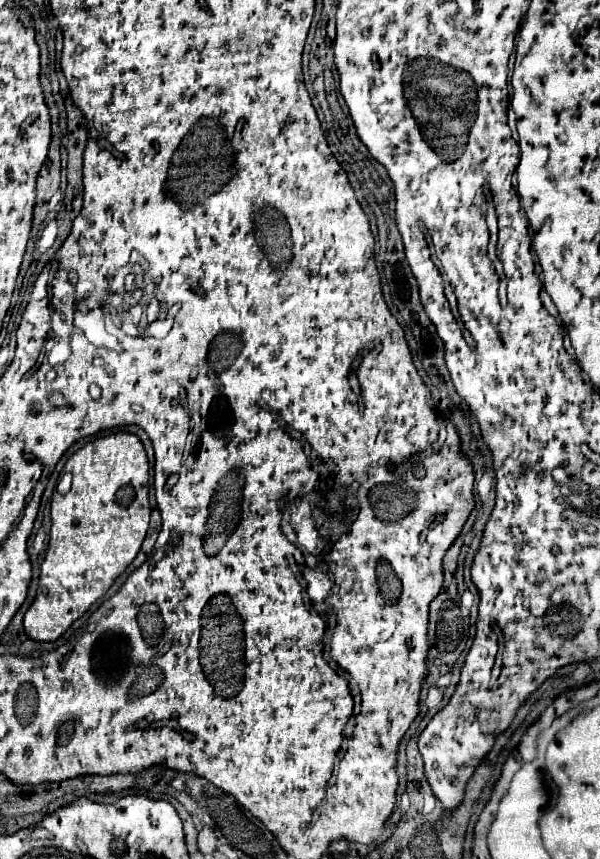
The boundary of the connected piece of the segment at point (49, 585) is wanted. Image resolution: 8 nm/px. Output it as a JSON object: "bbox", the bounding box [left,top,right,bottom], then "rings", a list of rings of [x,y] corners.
{"bbox":[23,432,149,642],"rings":[[[113,432],[85,444],[67,460],[65,472],[73,476],[73,486],[67,494],[59,494],[55,490],[51,496],[51,532],[49,548],[41,564],[39,594],[35,596],[23,618],[27,636],[37,642],[57,640],[71,626],[73,620],[83,616],[89,606],[109,590],[113,580],[137,556],[149,528],[149,466],[145,448],[135,434]]]}

